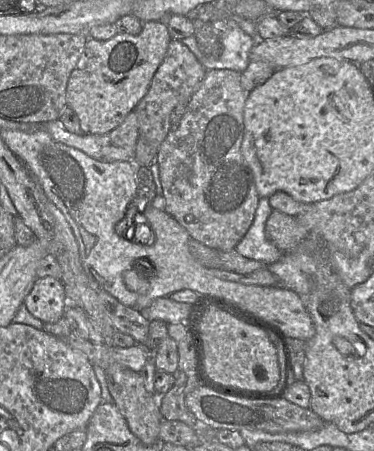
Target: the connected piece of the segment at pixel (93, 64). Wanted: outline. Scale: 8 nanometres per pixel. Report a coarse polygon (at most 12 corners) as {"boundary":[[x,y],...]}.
{"boundary":[[87,39],[66,88],[84,134],[108,135],[147,94],[171,40]]}

